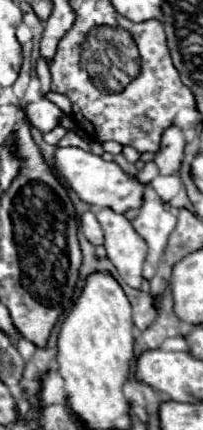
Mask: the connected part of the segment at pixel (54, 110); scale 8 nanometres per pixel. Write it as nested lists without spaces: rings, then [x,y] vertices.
[[[40,97],[34,103],[28,103],[24,113],[26,113],[26,119],[42,133],[52,131],[60,123],[60,115],[62,115],[62,111],[46,97]]]

